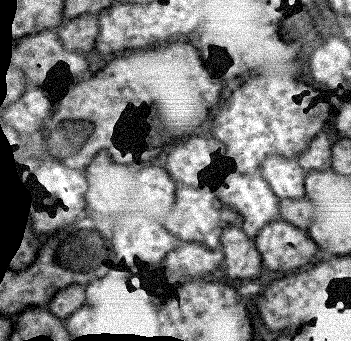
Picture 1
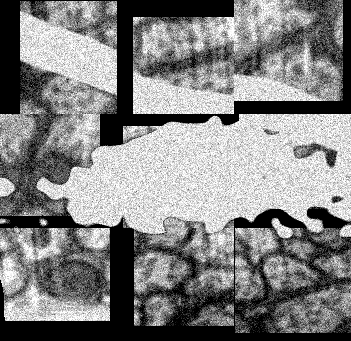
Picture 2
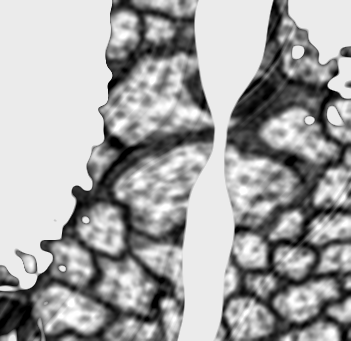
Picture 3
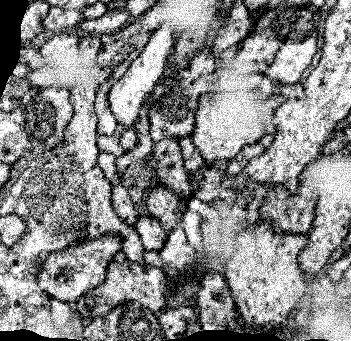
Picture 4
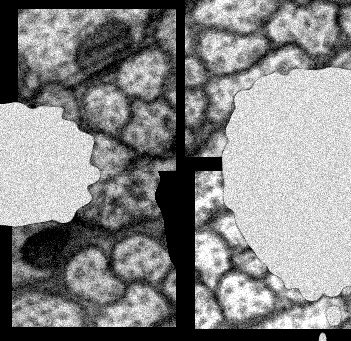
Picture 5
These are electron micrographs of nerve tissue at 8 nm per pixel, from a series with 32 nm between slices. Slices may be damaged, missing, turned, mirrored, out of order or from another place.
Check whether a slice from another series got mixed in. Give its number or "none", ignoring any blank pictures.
4

